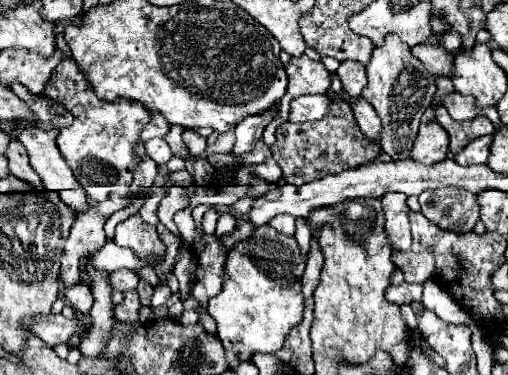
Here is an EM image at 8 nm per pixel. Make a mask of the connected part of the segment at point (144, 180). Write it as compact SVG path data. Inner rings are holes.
M144 142L138 144L136 148L136 154L142 156L142 164L138 166L136 174L134 174L134 186L140 186L140 188L150 188L154 184L154 178L156 178L156 172L158 172L158 166L156 162L152 162L152 158L146 158L146 150L144 150Z

